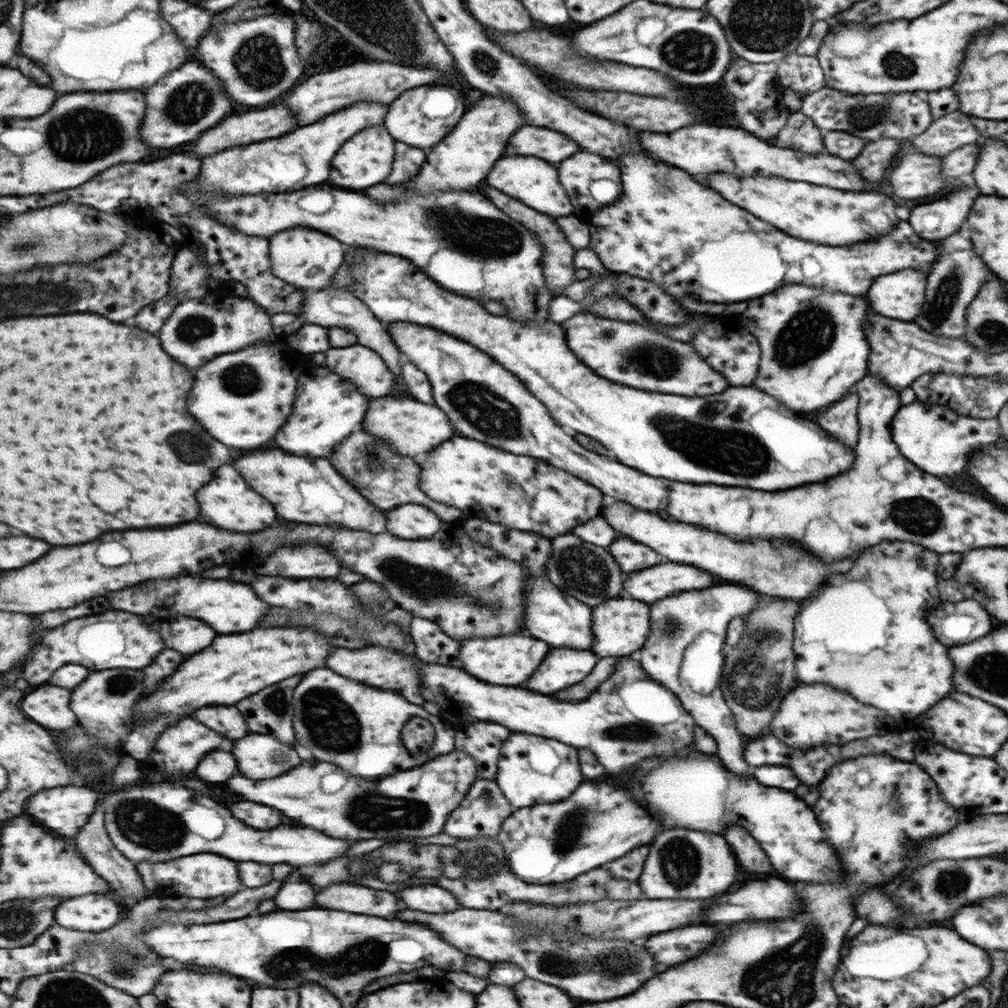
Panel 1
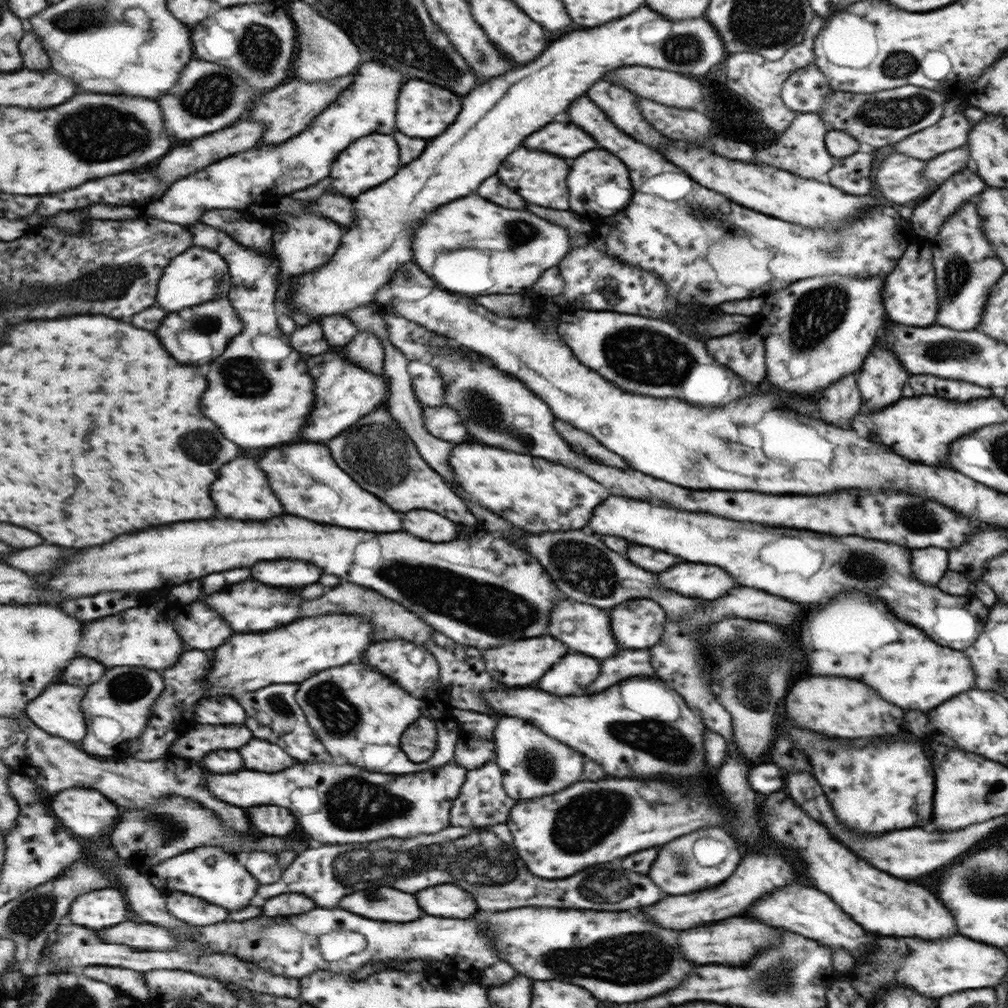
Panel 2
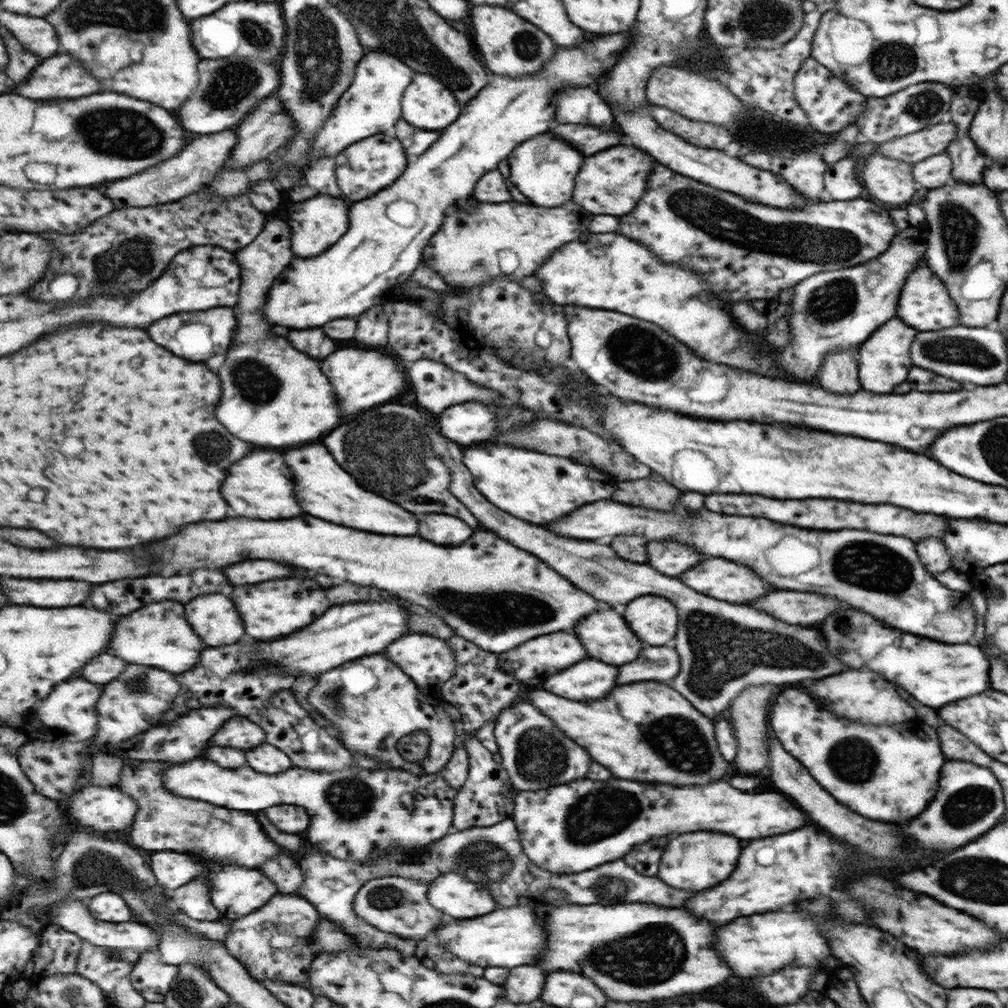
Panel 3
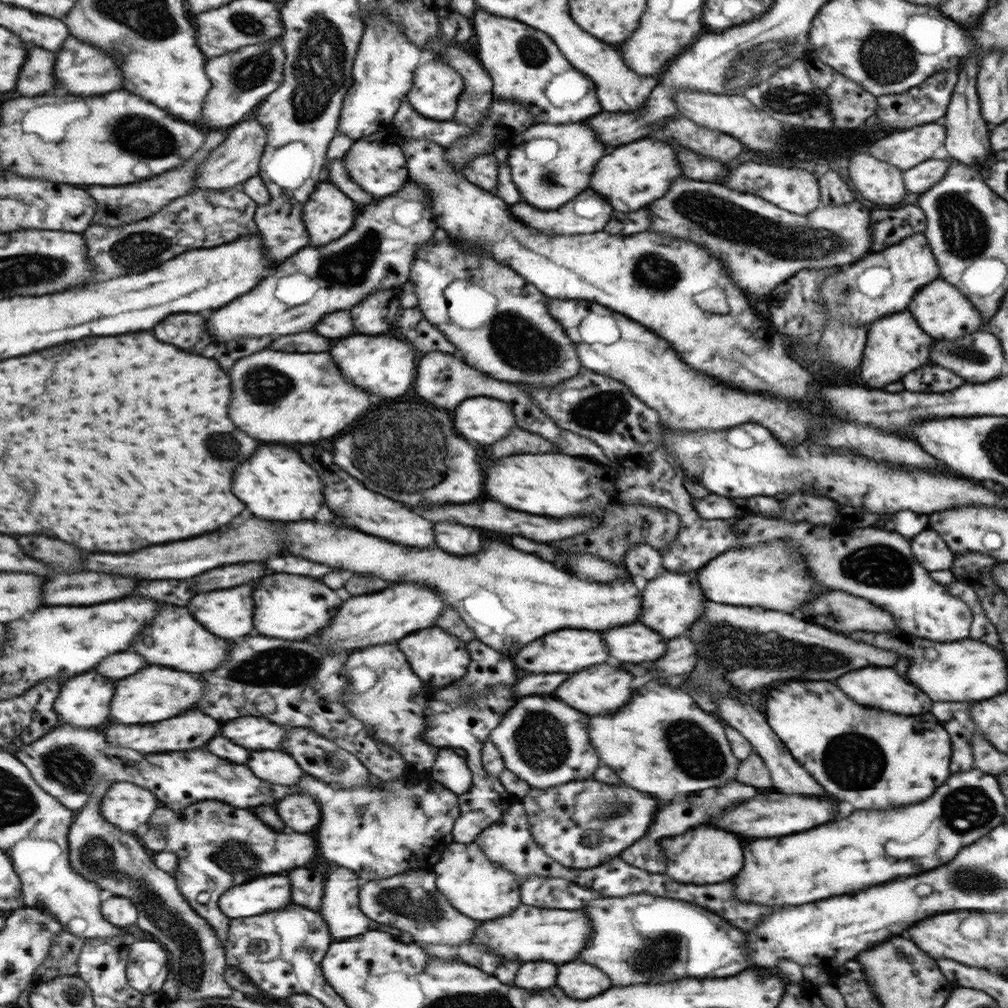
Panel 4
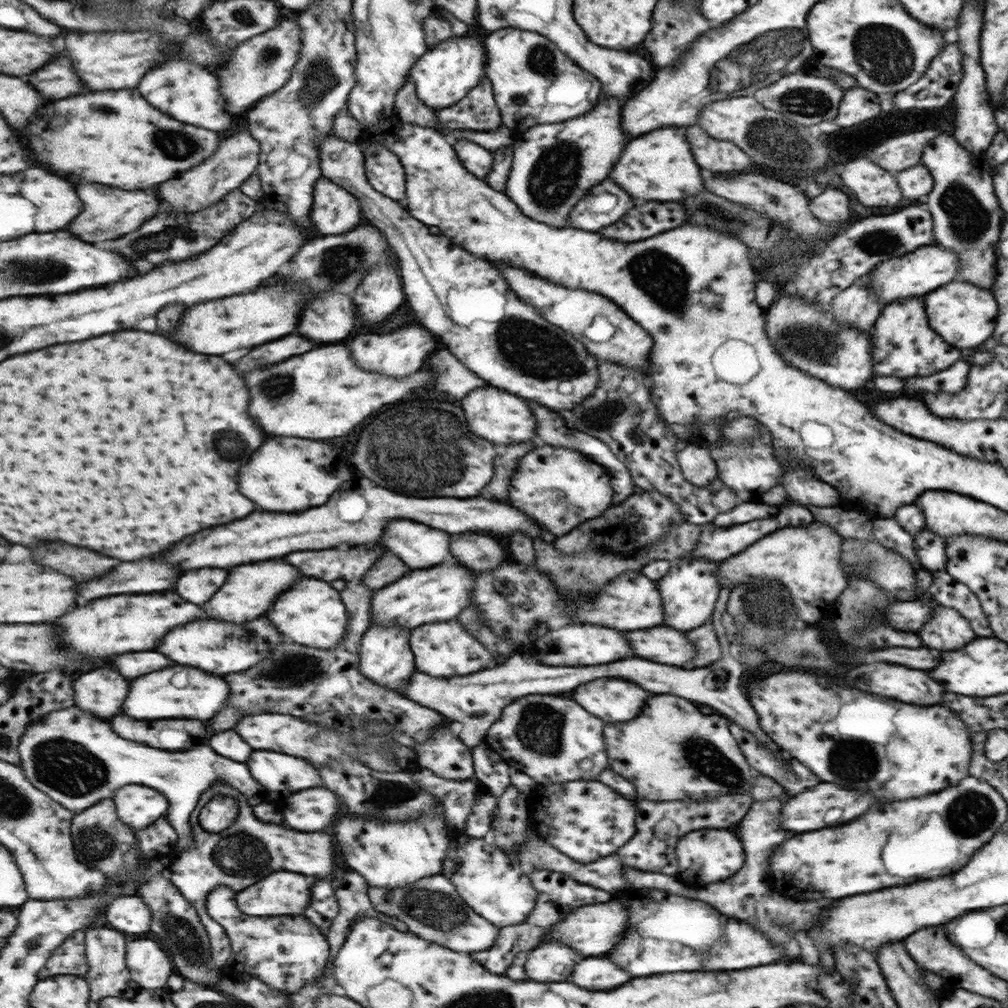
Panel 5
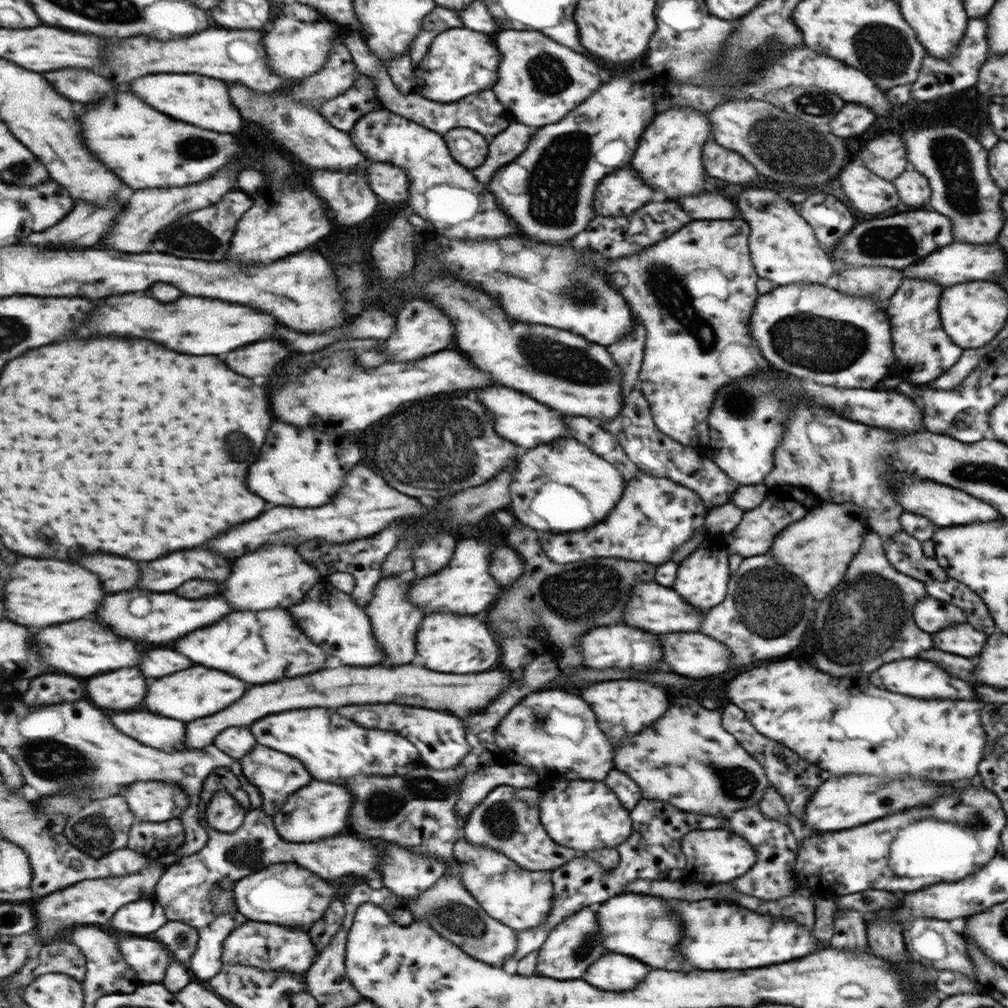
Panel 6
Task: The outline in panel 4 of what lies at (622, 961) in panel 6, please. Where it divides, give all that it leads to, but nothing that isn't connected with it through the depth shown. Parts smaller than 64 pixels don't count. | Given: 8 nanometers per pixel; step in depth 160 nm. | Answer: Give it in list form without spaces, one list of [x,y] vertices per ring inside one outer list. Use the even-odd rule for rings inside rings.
[[[573,960],[562,963],[557,974],[559,990],[575,1000],[587,1000],[591,996],[601,994],[611,986],[610,978],[605,976],[605,972],[599,972],[597,968],[589,966],[584,962]]]

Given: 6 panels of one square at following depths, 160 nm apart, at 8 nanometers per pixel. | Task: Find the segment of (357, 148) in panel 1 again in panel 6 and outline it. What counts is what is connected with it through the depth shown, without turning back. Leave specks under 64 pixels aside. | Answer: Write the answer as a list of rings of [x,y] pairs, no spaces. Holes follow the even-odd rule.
[[[374,162],[369,166],[368,179],[376,195],[386,204],[409,200],[410,177],[398,165]]]

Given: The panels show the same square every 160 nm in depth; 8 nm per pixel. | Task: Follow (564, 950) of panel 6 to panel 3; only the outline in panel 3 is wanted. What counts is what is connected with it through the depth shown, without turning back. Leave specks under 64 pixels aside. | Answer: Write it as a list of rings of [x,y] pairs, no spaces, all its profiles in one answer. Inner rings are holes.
[[[521,965],[510,969],[503,987],[509,1000],[515,1000],[515,1004],[523,1004],[535,1000],[541,994],[545,980],[546,973],[542,967]]]

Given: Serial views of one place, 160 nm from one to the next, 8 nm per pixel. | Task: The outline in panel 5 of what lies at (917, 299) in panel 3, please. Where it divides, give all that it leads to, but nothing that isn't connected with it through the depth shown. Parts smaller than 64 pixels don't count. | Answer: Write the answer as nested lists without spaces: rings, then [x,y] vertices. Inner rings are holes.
[[[953,280],[939,287],[939,292],[928,292],[922,295],[926,317],[929,325],[947,344],[960,350],[973,349],[982,344],[994,332],[997,322],[998,303],[990,289],[961,280]]]

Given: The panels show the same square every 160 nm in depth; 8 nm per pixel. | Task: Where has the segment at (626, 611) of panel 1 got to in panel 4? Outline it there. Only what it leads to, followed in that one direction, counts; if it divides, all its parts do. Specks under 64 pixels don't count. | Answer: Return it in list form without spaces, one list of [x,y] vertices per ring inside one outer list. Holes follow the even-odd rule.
[[[665,571],[658,578],[641,582],[640,586],[643,586],[643,610],[639,620],[647,624],[647,628],[655,628],[655,632],[659,632],[667,640],[683,634],[691,624],[703,616],[703,604],[707,598],[703,595],[703,590],[699,590],[695,571],[683,574]]]

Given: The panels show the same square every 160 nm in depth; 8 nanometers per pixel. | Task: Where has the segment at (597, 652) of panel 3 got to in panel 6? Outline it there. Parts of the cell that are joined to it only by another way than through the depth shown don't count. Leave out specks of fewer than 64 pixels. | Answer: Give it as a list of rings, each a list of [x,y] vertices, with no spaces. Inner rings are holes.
[[[699,632],[661,634],[659,642],[663,644],[663,660],[669,670],[685,678],[707,678],[733,665],[729,664],[729,649]]]

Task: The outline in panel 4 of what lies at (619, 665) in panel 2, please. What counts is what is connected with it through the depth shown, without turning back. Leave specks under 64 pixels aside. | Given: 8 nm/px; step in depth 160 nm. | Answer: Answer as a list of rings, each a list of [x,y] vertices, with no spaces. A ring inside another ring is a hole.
[[[679,636],[667,642],[667,652],[655,662],[651,662],[651,668],[657,670],[659,676],[669,678],[669,676],[679,676],[685,674],[693,668],[695,664],[695,647],[690,636]]]

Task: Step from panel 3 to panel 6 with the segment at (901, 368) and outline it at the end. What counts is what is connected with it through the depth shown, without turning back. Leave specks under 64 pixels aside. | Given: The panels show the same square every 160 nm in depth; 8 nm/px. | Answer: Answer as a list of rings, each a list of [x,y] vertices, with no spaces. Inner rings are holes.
[[[916,278],[902,279],[902,283],[885,304],[886,316],[889,316],[892,325],[890,333],[894,360],[905,370],[905,380],[913,384],[925,384],[935,380],[961,358],[963,349],[953,344],[954,341],[943,332],[941,317],[938,315],[943,288],[932,282],[919,282]],[[917,370],[923,372],[923,376],[917,376]]]

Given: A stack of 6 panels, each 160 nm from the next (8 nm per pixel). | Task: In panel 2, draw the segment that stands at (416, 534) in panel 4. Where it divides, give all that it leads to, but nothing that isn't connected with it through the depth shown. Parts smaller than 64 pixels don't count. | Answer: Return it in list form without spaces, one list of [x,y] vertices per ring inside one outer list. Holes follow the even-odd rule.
[[[295,444],[269,450],[261,460],[261,468],[271,480],[275,496],[283,502],[289,514],[309,518],[321,524],[335,524],[341,528],[367,528],[371,532],[399,532],[403,520],[397,510],[389,508],[371,492],[355,486],[355,480],[343,472],[331,456],[331,450],[321,444]]]

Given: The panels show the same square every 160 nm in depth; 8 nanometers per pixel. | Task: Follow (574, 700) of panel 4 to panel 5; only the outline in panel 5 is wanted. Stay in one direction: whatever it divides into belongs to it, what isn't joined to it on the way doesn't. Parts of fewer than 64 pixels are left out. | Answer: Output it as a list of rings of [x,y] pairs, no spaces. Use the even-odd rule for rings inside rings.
[[[599,678],[571,690],[571,700],[583,704],[587,712],[601,720],[627,722],[635,718],[649,694],[631,682],[617,678]]]

